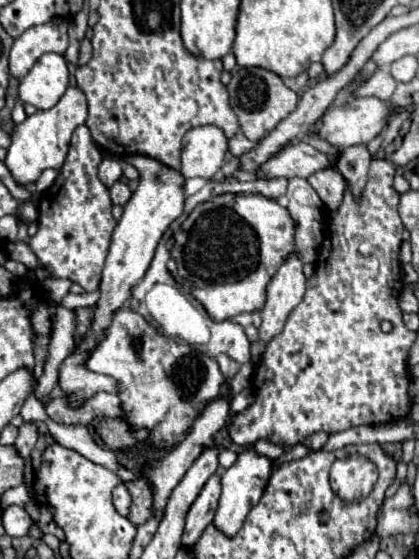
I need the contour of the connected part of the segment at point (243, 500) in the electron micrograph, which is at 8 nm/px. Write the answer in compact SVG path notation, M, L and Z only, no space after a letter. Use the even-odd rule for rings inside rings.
M253 447L241 451L237 455L237 463L229 469L225 469L225 473L221 475L221 485L223 485L223 491L221 491L221 499L219 499L219 507L217 507L217 513L215 513L215 519L213 519L213 525L227 537L235 537L239 533L239 529L243 527L245 523L245 517L247 513L257 505L265 485L267 485L267 479L271 475L271 459L267 457L261 457L253 451Z

